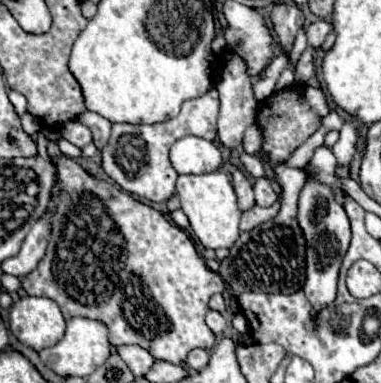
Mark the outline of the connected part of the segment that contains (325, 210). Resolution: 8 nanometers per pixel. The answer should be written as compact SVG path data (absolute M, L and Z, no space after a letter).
M306 167L308 179L298 199L298 225L306 239L306 281L302 291L314 305L314 311L336 299L336 281L342 257L350 245L350 223L344 207L336 201L332 187L316 181L316 169Z

